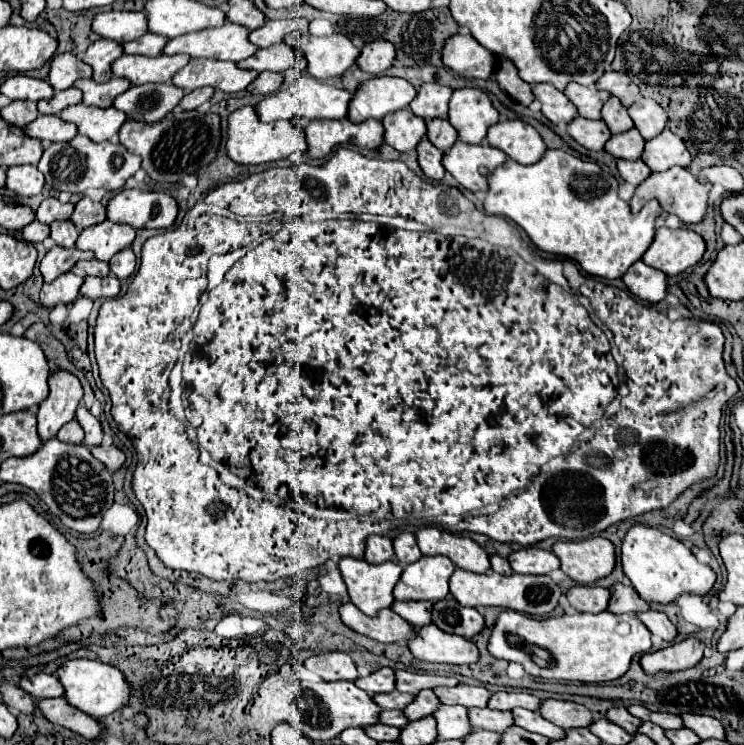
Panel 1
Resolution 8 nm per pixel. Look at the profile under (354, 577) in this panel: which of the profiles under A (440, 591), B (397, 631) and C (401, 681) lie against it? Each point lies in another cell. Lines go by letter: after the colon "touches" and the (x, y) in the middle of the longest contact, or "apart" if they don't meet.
A: touches (395, 585)
B: touches (364, 612)
C: apart

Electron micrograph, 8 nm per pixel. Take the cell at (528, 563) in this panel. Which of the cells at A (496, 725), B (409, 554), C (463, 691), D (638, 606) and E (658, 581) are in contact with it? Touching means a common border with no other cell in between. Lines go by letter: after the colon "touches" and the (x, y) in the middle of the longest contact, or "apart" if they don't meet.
A: apart
B: apart
C: apart
D: apart
E: apart

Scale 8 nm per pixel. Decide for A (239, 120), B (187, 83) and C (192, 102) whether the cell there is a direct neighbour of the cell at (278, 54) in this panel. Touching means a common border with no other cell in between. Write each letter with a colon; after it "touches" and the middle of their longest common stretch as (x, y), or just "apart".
A: apart
B: touches (246, 68)
C: apart

